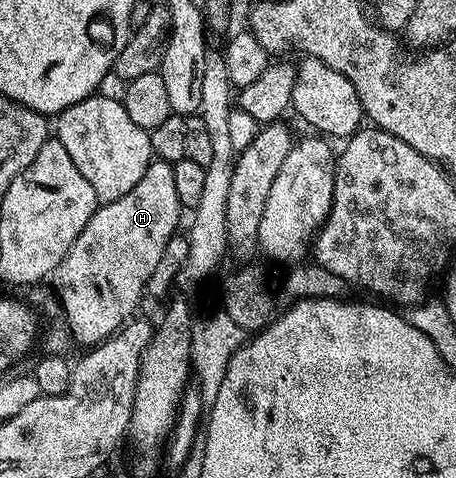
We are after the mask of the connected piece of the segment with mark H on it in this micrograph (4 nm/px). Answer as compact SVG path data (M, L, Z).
M151 160L149 167L140 175L140 183L128 191L128 195L120 195L120 199L99 204L94 214L88 219L84 231L76 235L72 247L68 247L68 255L52 274L54 289L62 300L64 324L71 338L82 347L101 345L113 333L117 333L134 313L146 293L148 279L152 279L152 271L160 264L160 255L164 255L164 247L168 247L168 239L179 232L178 220L184 213L180 203L180 195L176 195L176 175L173 164L169 161Z

